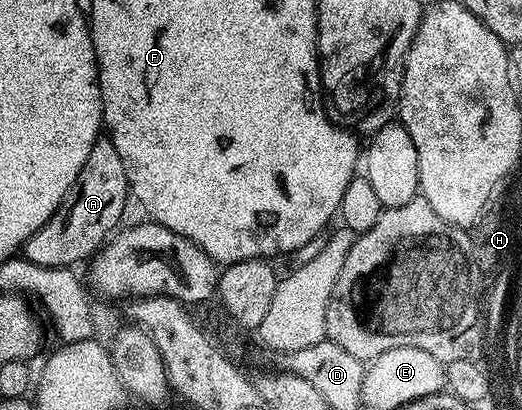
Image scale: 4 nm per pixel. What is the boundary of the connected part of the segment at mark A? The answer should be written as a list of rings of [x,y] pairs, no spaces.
[[[101,137],[93,149],[89,149],[89,157],[85,160],[85,165],[81,165],[77,181],[53,217],[49,217],[49,221],[45,221],[45,225],[41,225],[41,229],[37,229],[37,233],[33,233],[33,237],[29,237],[23,244],[22,258],[42,267],[68,269],[74,268],[74,263],[79,263],[82,259],[90,260],[124,222],[122,219],[127,211],[127,199],[129,203],[125,164],[117,154],[117,145],[113,145],[109,137]]]

